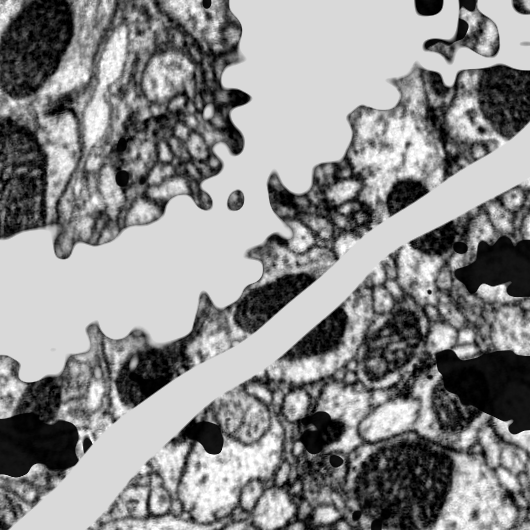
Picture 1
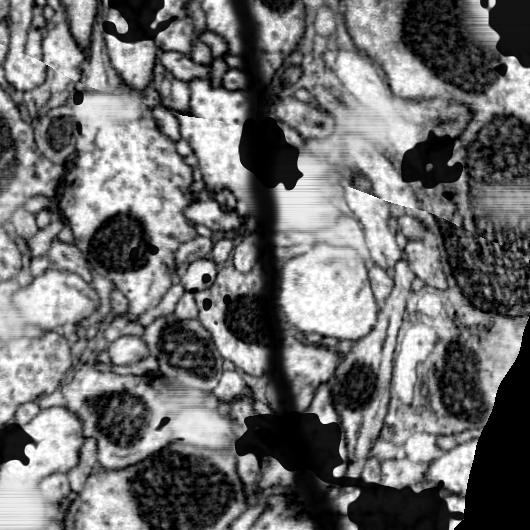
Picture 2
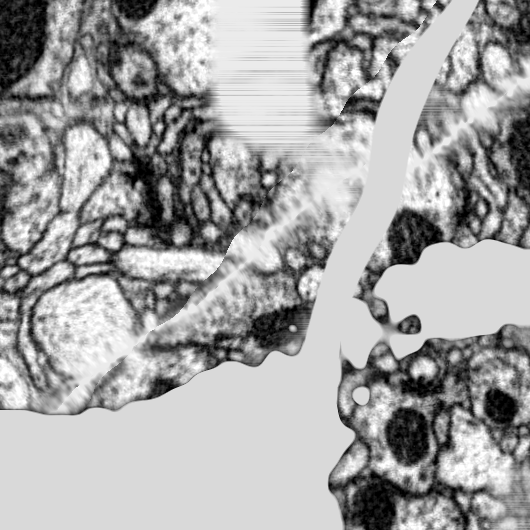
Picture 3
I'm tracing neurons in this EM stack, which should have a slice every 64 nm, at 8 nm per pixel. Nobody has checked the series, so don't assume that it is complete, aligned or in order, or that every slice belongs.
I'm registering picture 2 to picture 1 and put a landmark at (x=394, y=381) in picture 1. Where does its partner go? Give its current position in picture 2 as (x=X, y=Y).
(x=185, y=383)

